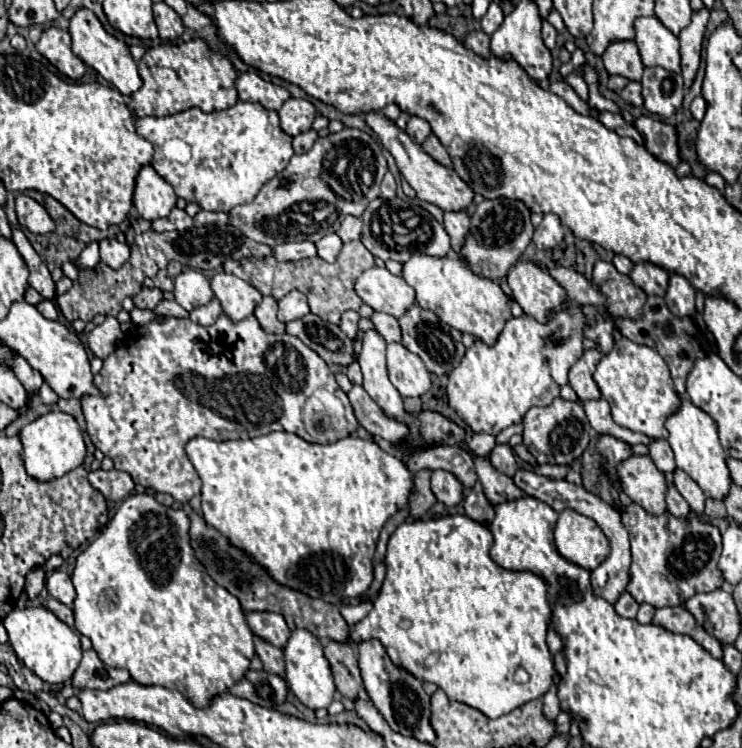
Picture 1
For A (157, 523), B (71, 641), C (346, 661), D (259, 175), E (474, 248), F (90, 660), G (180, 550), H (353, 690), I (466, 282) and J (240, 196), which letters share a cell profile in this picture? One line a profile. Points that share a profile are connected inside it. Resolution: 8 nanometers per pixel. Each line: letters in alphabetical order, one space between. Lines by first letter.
A G
B
C H
D J
E
F
I

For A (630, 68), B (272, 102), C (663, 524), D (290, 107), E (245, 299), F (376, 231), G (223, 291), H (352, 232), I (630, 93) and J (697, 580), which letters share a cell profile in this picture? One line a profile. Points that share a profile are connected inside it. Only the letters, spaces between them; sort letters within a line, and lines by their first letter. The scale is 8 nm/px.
A
B
C J
D
E G
F
H
I

